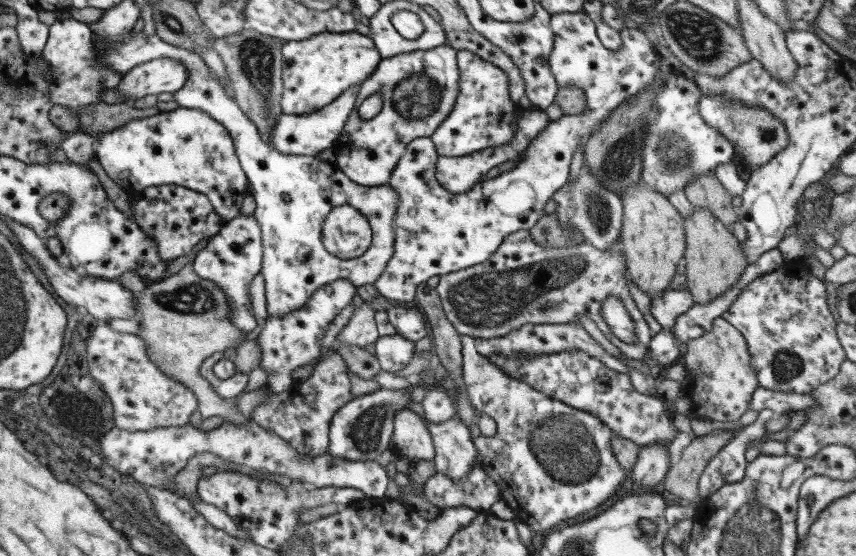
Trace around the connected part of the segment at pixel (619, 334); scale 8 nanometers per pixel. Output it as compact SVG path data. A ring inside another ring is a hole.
M609 294L601 306L599 306L599 314L605 320L605 324L609 326L611 334L615 338L619 338L625 344L637 344L637 328L633 318L629 316L623 300L617 294Z

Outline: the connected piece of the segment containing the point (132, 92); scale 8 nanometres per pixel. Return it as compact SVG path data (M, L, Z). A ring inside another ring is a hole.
M161 56L131 68L119 82L117 90L131 96L131 100L137 100L149 94L157 96L161 92L175 94L181 88L185 88L189 76L191 76L189 68L181 60Z

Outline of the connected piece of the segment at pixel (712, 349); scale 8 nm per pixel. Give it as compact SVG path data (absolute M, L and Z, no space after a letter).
M721 316L713 320L711 330L703 336L689 340L683 344L681 364L685 366L685 380L681 388L681 396L675 402L677 414L697 414L703 418L711 418L717 422L737 422L741 414L747 412L753 392L757 386L755 370L749 364L751 356L747 350L745 338Z

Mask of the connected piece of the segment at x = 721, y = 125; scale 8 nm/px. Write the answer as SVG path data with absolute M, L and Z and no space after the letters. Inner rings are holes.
M701 92L701 98L697 102L697 114L703 120L703 124L707 124L707 128L713 128L723 136L723 140L731 144L731 150L735 152L733 156L747 172L761 168L773 156L783 152L789 144L789 136L783 124L775 116L771 116L771 112L747 106L747 102L737 100L725 92Z

